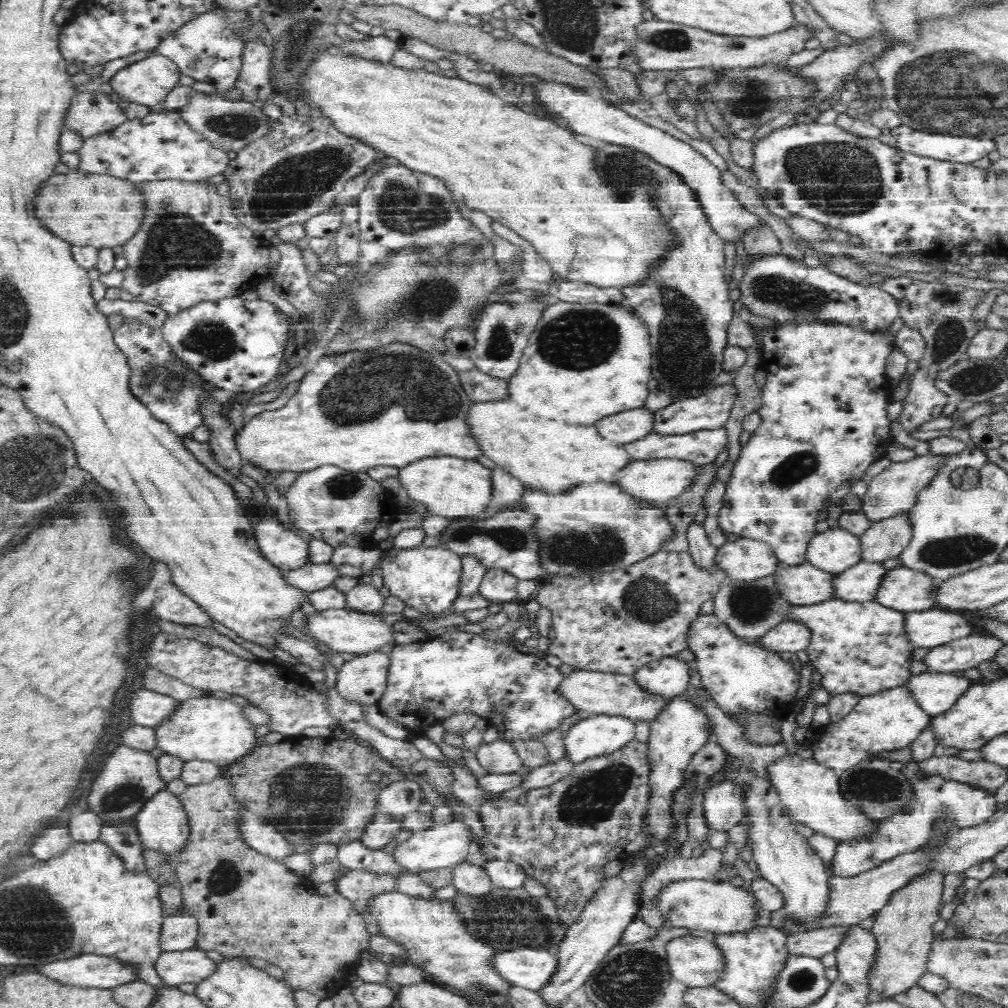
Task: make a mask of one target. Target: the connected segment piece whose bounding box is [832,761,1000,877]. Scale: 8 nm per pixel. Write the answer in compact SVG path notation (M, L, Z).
M914 761L904 764L902 771L914 783L916 800L912 800L906 806L906 810L900 812L901 814L881 820L881 830L876 839L860 840L860 842L838 842L836 856L834 856L834 863L832 863L834 875L843 877L857 875L897 854L914 852L932 836L930 826L932 826L934 818L938 818L938 815L944 813L952 815L962 829L986 822L999 808L1000 804L996 799L996 793L988 787L970 785L970 783L960 781L945 781L943 778L927 775L916 767Z

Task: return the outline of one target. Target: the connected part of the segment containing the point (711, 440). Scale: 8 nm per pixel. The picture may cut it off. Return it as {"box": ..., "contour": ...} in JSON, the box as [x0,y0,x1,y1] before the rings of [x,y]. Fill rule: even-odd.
{"box":[624,426,730,465],"contour":[[[723,426],[688,431],[684,434],[662,434],[652,430],[646,436],[624,444],[624,447],[634,455],[634,460],[676,457],[688,459],[694,463],[700,463],[700,465],[712,464],[719,454],[728,450],[729,446],[730,433]]]}

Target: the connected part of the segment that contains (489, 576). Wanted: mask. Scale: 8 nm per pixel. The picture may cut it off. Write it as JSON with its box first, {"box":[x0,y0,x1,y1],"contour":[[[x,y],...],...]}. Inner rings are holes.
{"box":[479,567,519,602],"contour":[[[490,567],[479,586],[479,593],[492,599],[492,602],[518,600],[519,578],[502,567]]]}

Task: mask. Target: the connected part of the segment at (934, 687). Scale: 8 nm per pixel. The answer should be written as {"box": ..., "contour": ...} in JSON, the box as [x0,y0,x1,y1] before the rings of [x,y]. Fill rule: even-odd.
{"box":[907,670,973,717],"contour":[[[927,670],[912,676],[907,685],[924,710],[934,717],[952,709],[973,684],[973,680],[953,672]]]}

